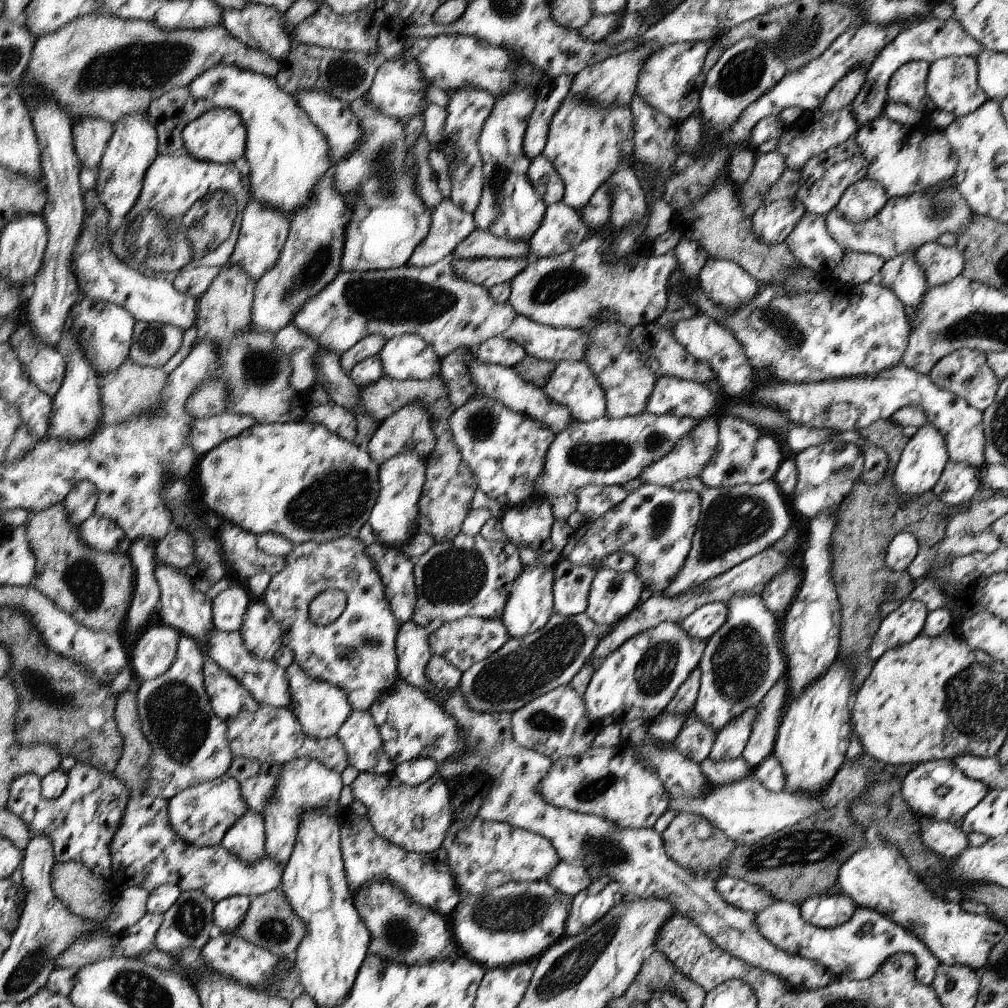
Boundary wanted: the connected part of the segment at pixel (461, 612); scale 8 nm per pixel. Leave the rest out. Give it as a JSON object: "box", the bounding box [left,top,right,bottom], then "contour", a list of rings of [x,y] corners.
{"box":[411,532,524,634],"contour":[[[460,532],[450,540],[435,543],[414,560],[417,598],[411,620],[432,634],[442,624],[466,616],[501,619],[512,584],[524,567],[518,547],[508,540],[489,540],[480,533],[468,536]]]}

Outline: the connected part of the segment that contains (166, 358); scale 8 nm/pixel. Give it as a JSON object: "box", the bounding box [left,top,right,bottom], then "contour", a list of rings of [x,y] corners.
{"box":[130,321,188,368],"contour":[[[141,321],[135,329],[130,358],[136,364],[154,368],[172,364],[172,356],[184,348],[184,336],[188,336],[184,329],[170,324]]]}

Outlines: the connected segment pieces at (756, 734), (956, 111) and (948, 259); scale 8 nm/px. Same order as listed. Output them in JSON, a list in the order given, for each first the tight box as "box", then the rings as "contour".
[{"box":[742,675,788,768],"contour":[[[783,675],[776,682],[759,704],[758,716],[752,724],[750,738],[748,738],[745,749],[742,751],[742,758],[753,768],[774,752],[780,724],[780,710],[785,704],[786,691],[788,691],[788,682],[784,677]]]},{"box":[926,55,986,117],"contour":[[[976,55],[948,57],[930,63],[926,92],[936,110],[952,112],[955,117],[966,116],[986,102],[986,93],[978,84],[978,62],[976,62],[976,57]]]},{"box":[916,242,964,288],"contour":[[[927,242],[916,250],[916,262],[924,270],[929,288],[953,281],[964,270],[964,256],[956,247]]]}]

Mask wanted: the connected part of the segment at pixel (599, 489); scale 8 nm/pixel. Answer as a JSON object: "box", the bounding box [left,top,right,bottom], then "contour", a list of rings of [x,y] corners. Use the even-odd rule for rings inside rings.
{"box":[574,484,628,521],"contour":[[[588,484],[574,490],[574,495],[577,499],[576,510],[584,514],[587,520],[594,521],[602,518],[614,506],[618,506],[618,503],[628,496],[628,492],[624,486]]]}

